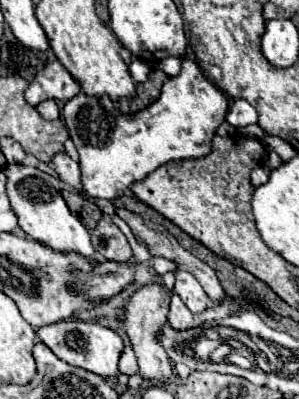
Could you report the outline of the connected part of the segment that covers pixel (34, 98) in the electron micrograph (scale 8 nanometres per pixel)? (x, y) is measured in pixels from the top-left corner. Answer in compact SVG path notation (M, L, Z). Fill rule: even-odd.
M52 60L48 62L36 76L32 78L30 86L24 92L24 98L30 106L38 106L44 100L62 100L68 102L80 92L80 86L76 86L76 80L60 66L60 62Z

